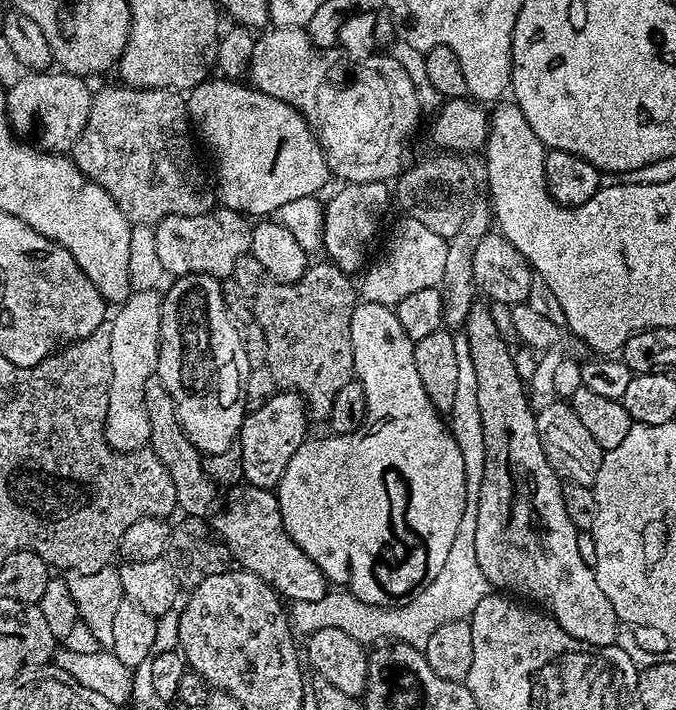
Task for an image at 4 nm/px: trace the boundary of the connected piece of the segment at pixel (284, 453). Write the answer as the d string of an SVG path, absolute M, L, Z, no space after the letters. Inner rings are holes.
M278 390L266 406L258 406L258 410L248 412L238 437L243 483L254 488L275 489L282 474L286 474L286 466L290 466L290 458L294 458L298 446L302 446L309 435L308 424L310 413L304 400L291 390Z

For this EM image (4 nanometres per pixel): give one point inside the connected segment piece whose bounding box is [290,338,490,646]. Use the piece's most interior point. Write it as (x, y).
(460, 585)

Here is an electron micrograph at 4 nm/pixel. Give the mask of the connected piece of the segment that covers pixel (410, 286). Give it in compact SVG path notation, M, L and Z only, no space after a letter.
M401 215L399 219L384 244L384 253L377 260L375 257L363 273L364 285L359 285L358 292L367 303L395 306L417 290L437 287L442 274L446 274L448 240L414 218Z

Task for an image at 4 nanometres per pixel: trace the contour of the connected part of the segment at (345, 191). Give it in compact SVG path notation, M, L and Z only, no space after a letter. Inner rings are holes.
M385 181L378 182L362 182L361 184L345 183L340 189L329 198L324 207L324 241L323 249L327 252L327 256L331 263L336 264L343 272L356 274L361 271L369 263L368 247L376 240L376 235L380 232L380 223L384 220L384 215L388 212L388 200L390 204L390 188Z

